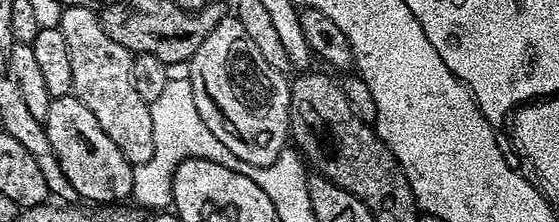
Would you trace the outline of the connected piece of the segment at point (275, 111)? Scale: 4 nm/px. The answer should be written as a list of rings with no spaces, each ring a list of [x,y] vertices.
[[[227,16],[199,44],[199,52],[189,59],[190,76],[189,82],[195,96],[195,106],[199,110],[199,115],[210,128],[211,132],[219,138],[224,147],[229,148],[239,156],[239,160],[247,160],[247,164],[256,166],[270,166],[275,164],[279,152],[287,148],[291,135],[289,132],[289,88],[290,79],[286,75],[275,72],[267,60],[263,60],[263,55],[259,53],[259,48],[255,48],[255,43],[251,41],[251,36],[247,36],[247,31],[243,29],[243,24],[237,22],[236,17]]]

